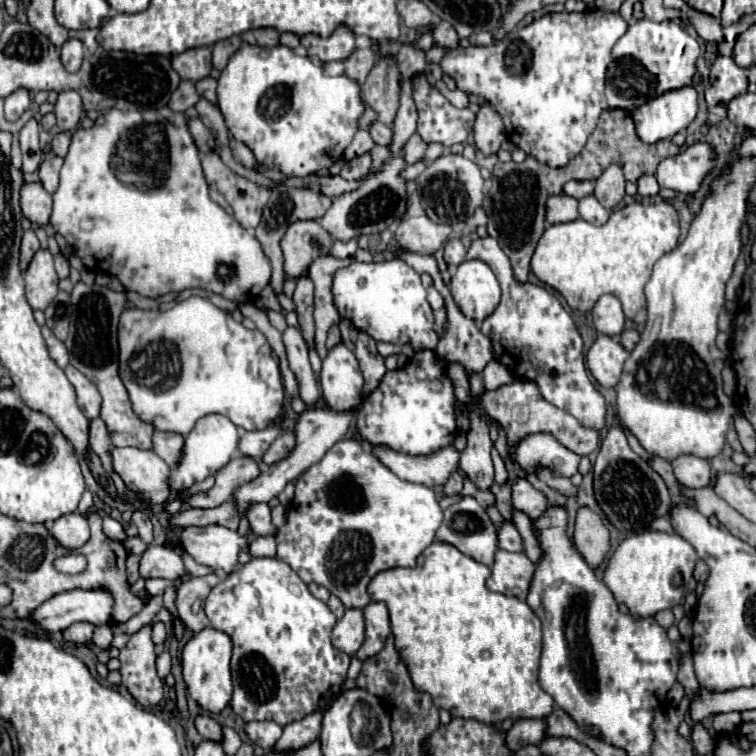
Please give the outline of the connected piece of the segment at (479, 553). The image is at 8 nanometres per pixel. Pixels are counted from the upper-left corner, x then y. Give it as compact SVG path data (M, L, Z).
M462 498L458 504L452 504L444 510L444 520L436 532L436 540L456 546L462 554L474 558L476 562L482 562L486 566L492 566L494 552L498 550L496 544L496 526L490 522L486 510L478 504L476 498Z

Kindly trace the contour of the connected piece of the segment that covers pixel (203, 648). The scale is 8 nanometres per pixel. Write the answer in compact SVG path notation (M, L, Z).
M204 628L182 650L182 676L188 686L188 694L208 712L222 712L232 700L232 676L230 676L230 656L232 656L232 640L228 634Z

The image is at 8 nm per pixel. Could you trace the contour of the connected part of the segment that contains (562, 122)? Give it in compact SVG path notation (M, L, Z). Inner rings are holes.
M584 10L584 12L560 12L560 14L546 14L542 16L540 20L534 20L532 24L528 24L526 28L522 30L514 30L510 32L500 44L490 44L490 46L468 46L468 48L454 48L450 54L446 54L442 60L440 60L440 66L444 70L444 74L452 76L456 80L456 86L464 92L472 92L476 96L480 96L482 100L488 100L490 106L494 106L494 110L502 116L504 120L504 126L506 126L506 134L508 138L518 146L522 148L528 156L534 156L540 164L546 164L550 168L562 168L566 166L574 156L580 154L580 150L584 148L588 136L596 130L596 124L598 124L598 118L602 114L602 110L608 108L608 102L606 102L606 96L604 96L604 82L606 82L606 72L608 64L612 62L612 48L614 44L618 42L618 38L626 32L628 24L622 20L620 14L614 14L614 12L606 12L606 10Z

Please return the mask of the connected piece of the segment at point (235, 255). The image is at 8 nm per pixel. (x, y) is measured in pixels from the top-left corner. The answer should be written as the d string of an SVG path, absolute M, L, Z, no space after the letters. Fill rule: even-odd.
M110 108L106 114L102 114L94 120L92 128L88 128L88 130L78 128L72 134L72 144L70 144L70 150L64 158L62 170L60 170L60 186L52 194L52 198L54 198L54 206L52 206L52 214L50 214L50 224L54 226L54 230L66 238L66 242L74 248L76 256L84 262L84 266L90 272L110 272L112 276L116 276L122 282L122 286L126 290L138 292L142 296L158 298L162 294L180 292L184 288L204 288L204 290L210 290L210 292L220 294L220 296L224 296L228 300L234 300L234 302L250 302L270 282L270 274L272 274L270 260L264 254L256 236L250 234L246 228L242 228L230 214L226 214L208 196L208 184L204 180L202 166L200 166L200 154L198 154L198 148L194 144L194 138L190 134L186 122L176 126L160 110L148 108L148 110L126 110L126 112L122 112L122 110Z

